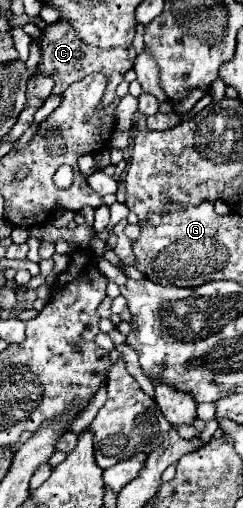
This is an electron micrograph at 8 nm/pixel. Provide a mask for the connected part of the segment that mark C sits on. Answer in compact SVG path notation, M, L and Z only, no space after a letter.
M56 22L50 24L44 30L44 36L38 40L42 46L42 60L40 60L40 68L44 72L44 76L52 76L56 86L54 86L54 94L64 92L72 82L82 80L84 76L92 74L92 72L100 72L108 78L108 90L116 90L116 86L124 80L124 74L132 68L130 60L128 60L128 52L124 48L112 48L112 50L102 50L96 46L88 46L84 44L78 34L64 22Z

